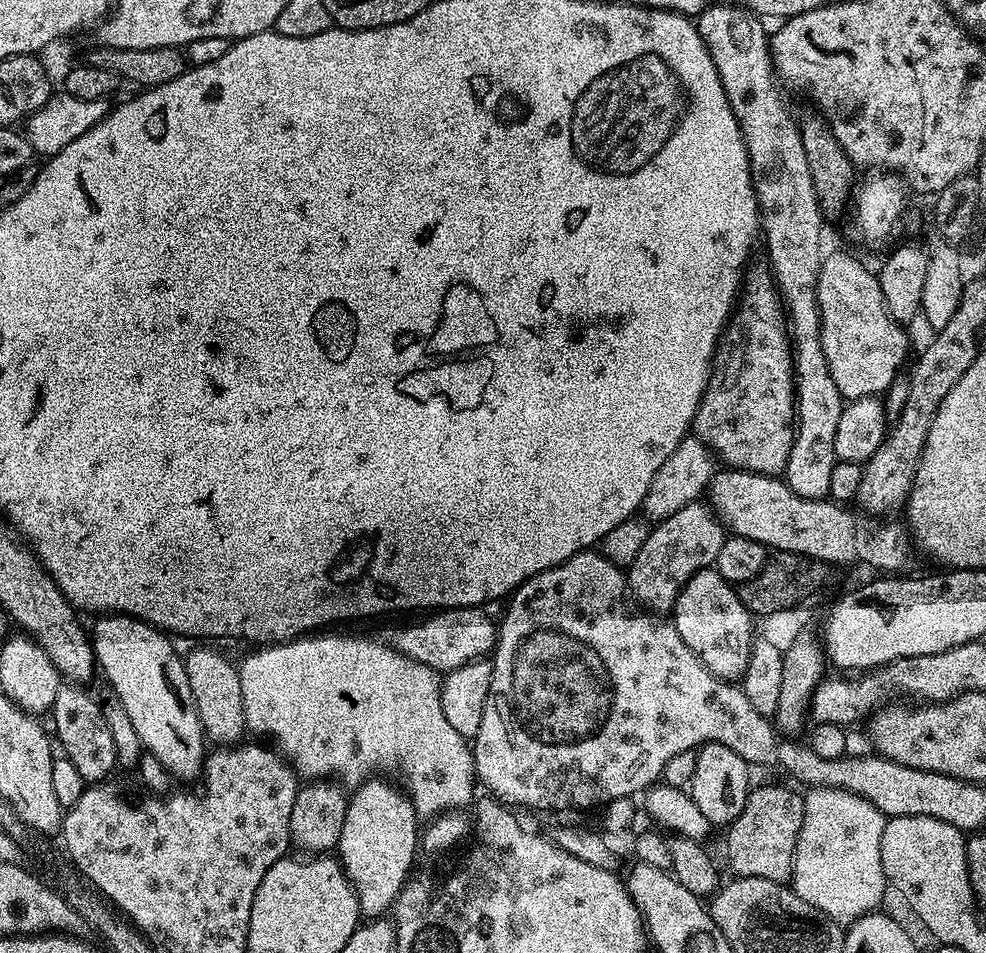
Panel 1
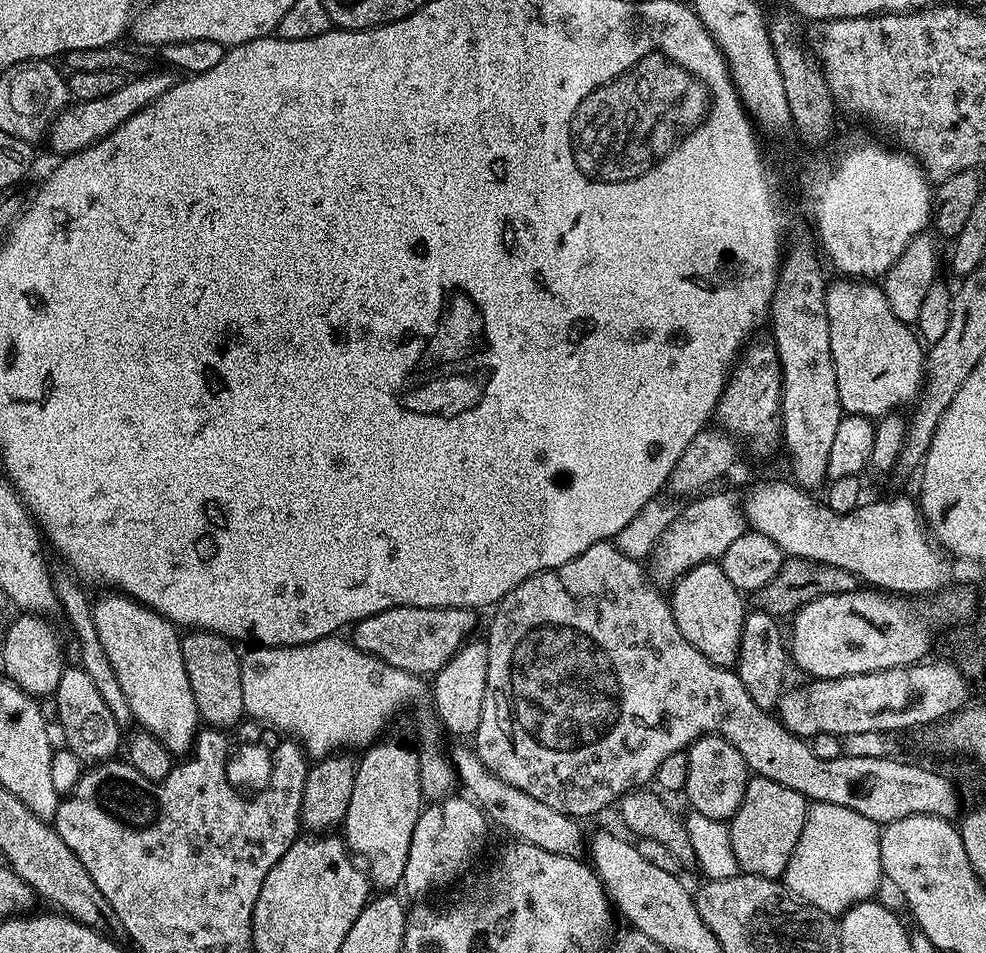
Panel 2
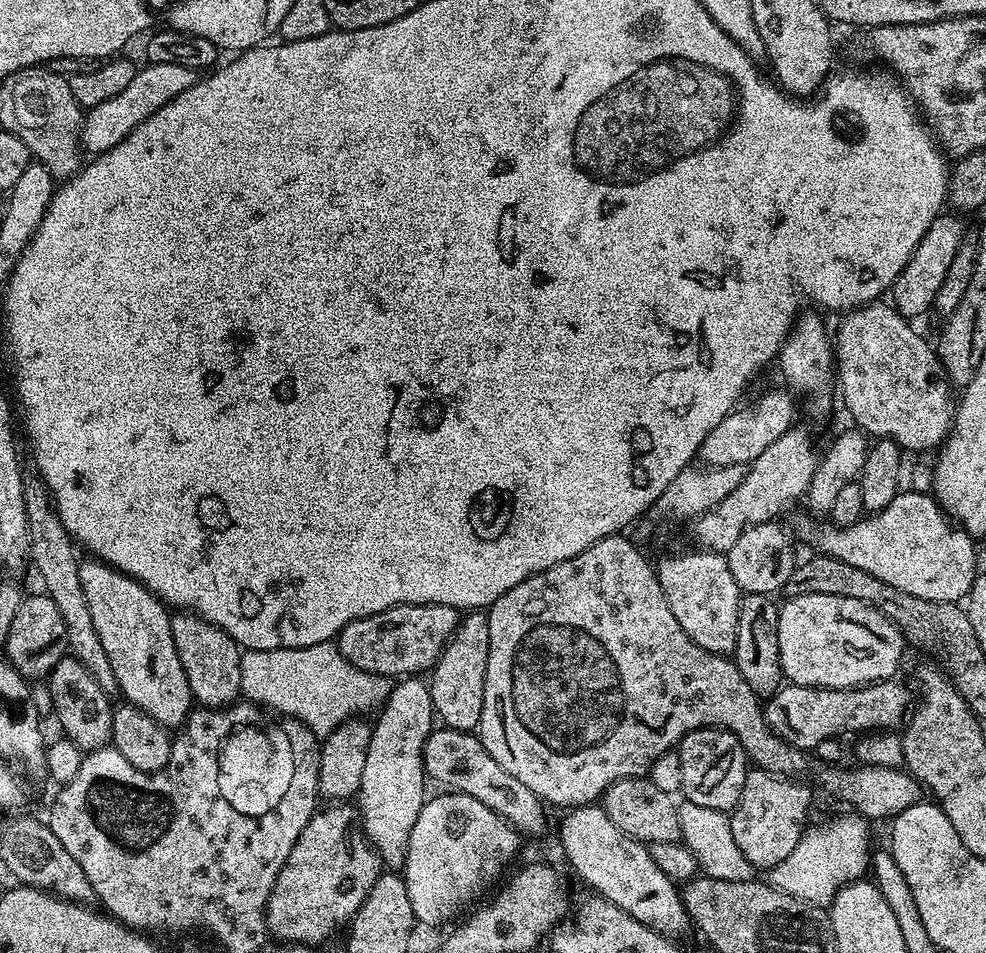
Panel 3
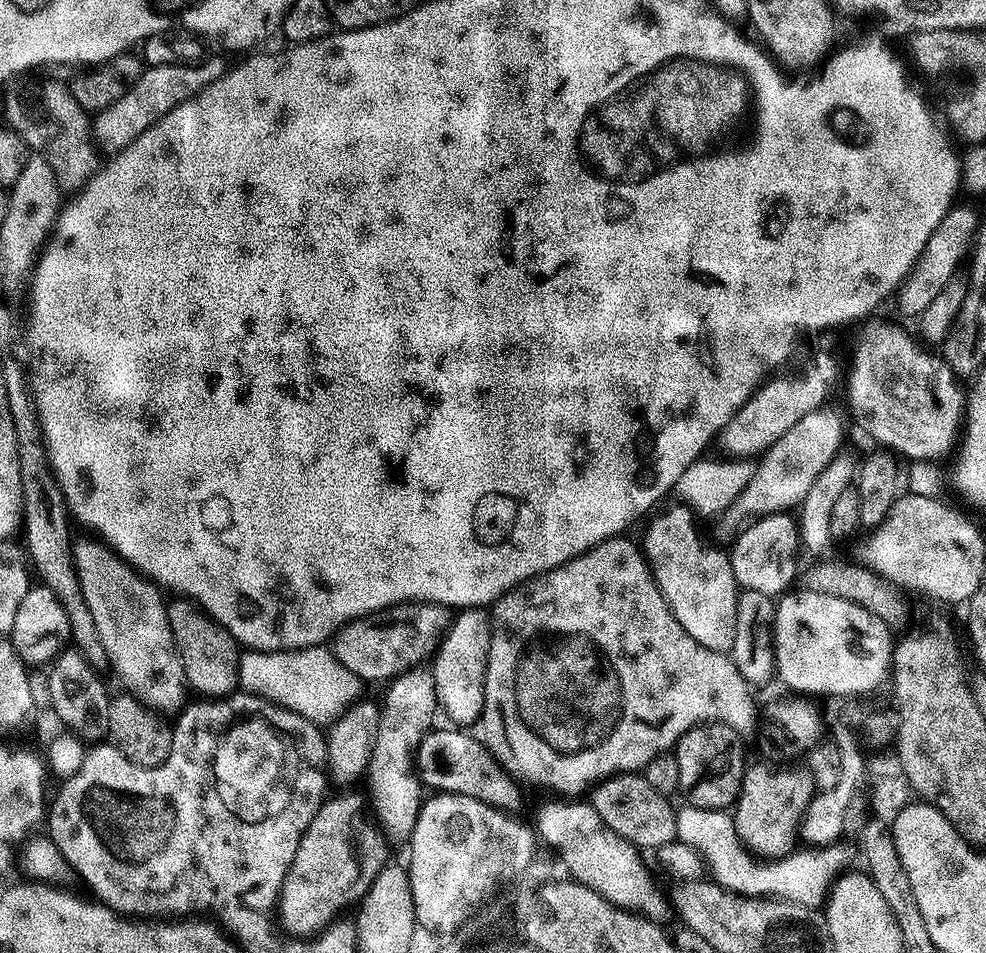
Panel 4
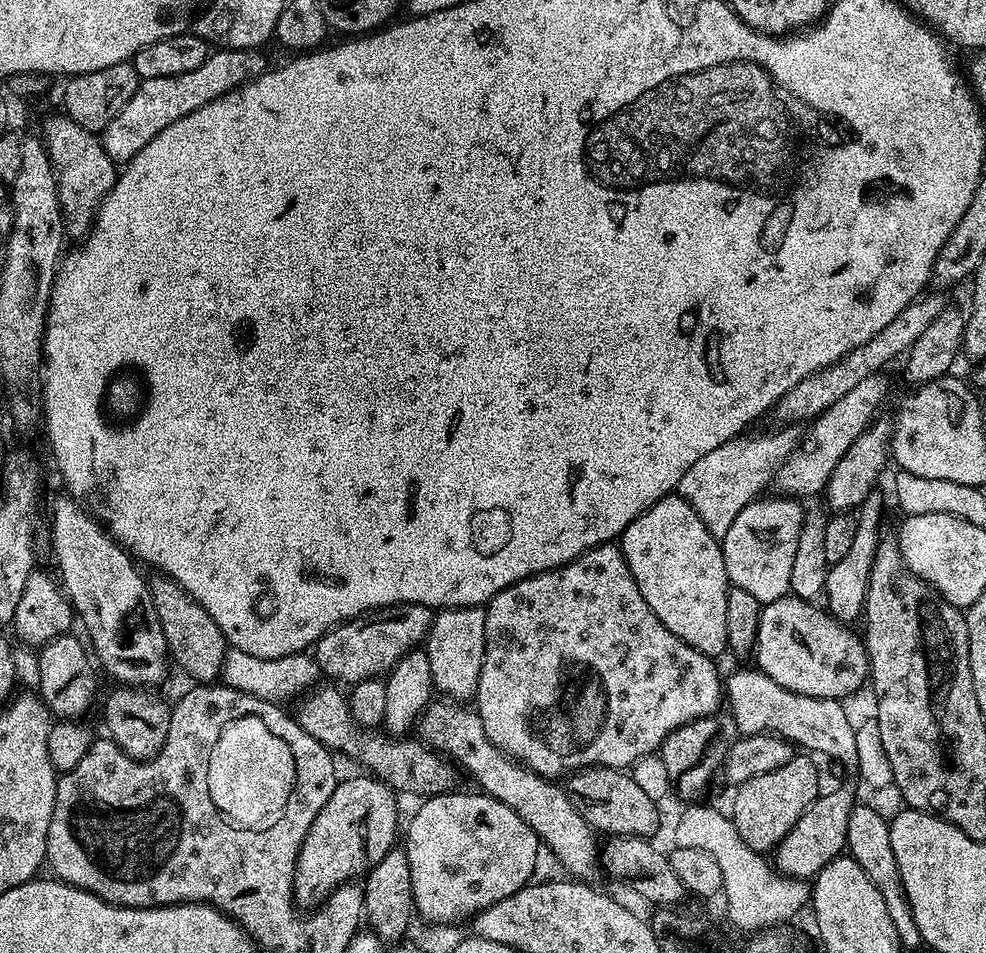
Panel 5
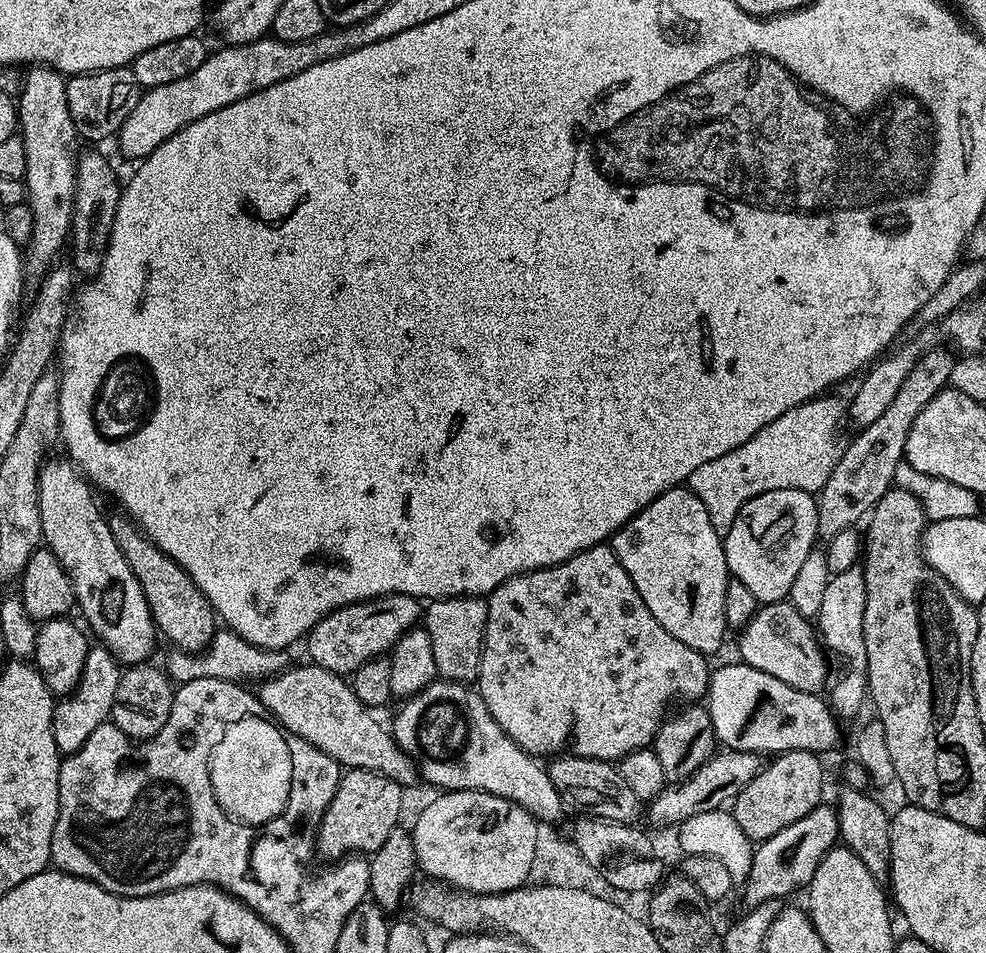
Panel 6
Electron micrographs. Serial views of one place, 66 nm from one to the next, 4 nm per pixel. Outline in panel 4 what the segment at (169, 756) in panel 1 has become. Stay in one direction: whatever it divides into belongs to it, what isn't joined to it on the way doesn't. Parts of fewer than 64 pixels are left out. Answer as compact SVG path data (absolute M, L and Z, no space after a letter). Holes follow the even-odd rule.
M77 539L73 543L72 562L111 671L120 675L131 695L155 712L179 713L186 703L184 667L170 630L166 600L160 597L161 589L117 556L107 544L92 540Z

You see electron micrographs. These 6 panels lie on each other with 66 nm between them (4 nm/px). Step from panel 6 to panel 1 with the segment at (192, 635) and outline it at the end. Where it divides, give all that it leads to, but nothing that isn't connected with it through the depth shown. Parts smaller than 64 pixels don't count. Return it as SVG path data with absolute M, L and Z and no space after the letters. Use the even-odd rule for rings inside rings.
M196 648L189 656L183 657L183 662L190 682L190 694L194 694L194 706L198 710L205 737L211 743L213 740L216 746L239 745L246 733L239 667L212 648Z

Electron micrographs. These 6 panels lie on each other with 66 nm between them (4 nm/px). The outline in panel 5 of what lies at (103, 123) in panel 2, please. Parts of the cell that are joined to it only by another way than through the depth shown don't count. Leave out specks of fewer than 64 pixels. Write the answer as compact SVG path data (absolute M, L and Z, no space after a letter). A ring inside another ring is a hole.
M225 48L213 51L198 66L198 70L186 70L186 74L174 74L173 76L159 76L149 80L141 80L134 98L122 106L118 118L110 122L102 133L102 143L106 154L115 160L117 165L127 165L146 146L146 142L151 142L153 138L158 138L170 122L178 122L178 118L186 118L186 114L194 114L206 102L214 102L222 94L240 87L247 80L252 80L255 76L261 76L266 71L263 51L251 48Z

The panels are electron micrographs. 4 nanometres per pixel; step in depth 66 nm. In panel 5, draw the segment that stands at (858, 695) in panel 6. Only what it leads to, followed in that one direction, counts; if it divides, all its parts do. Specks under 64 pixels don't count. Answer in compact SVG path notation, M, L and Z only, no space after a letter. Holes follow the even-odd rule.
M879 491L871 492L858 509L856 516L856 529L854 530L854 543L850 551L839 562L834 562L825 578L823 595L828 596L827 611L831 612L841 622L859 621L864 611L864 602L868 598L868 579L874 566L876 551L882 539L880 533L880 519L884 516L884 500Z

